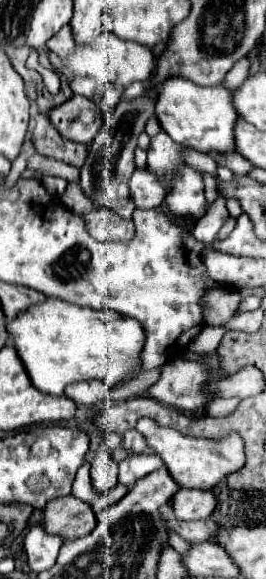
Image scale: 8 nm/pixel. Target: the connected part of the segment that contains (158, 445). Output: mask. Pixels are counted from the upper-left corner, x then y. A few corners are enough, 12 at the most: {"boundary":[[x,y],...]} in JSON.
{"boundary":[[142,417],[136,429],[182,488],[212,489],[246,465],[234,431],[186,437]]}

